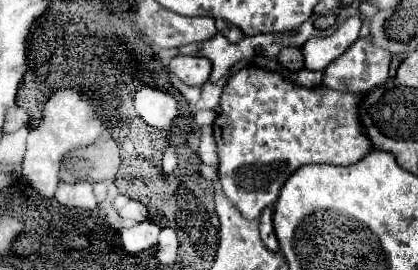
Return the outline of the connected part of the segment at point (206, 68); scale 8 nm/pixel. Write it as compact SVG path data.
M177 55L171 59L169 69L187 85L201 87L211 75L211 61L205 57L185 57Z

